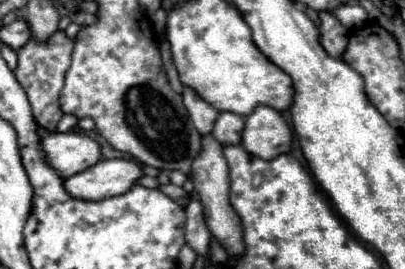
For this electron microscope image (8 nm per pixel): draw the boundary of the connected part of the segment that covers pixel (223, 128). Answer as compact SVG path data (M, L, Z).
M223 111L219 113L215 127L213 127L213 137L221 143L221 145L237 145L241 141L241 131L245 125L245 117L237 115L237 113L229 113Z

